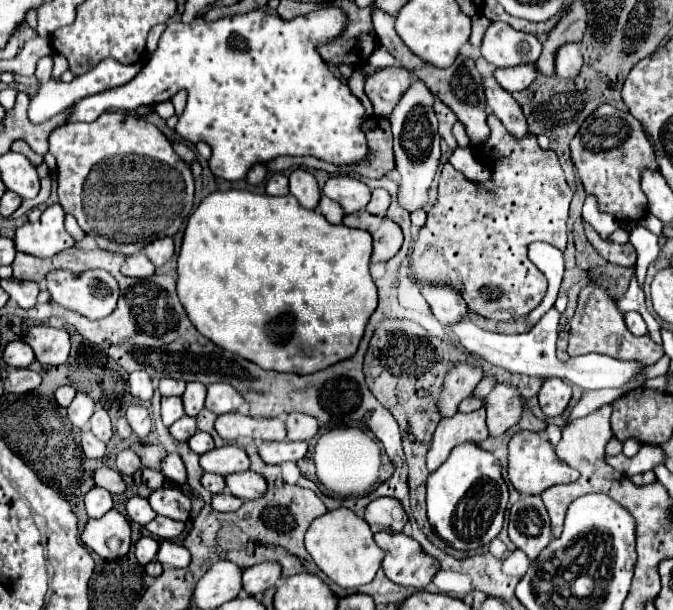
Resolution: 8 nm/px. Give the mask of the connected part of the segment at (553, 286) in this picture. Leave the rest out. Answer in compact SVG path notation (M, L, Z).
M532 243L528 247L528 257L548 279L546 297L528 315L528 323L536 323L554 305L554 301L558 297L558 289L560 289L562 273L564 273L564 259L562 259L562 251L556 249L554 245L550 245L550 243Z

